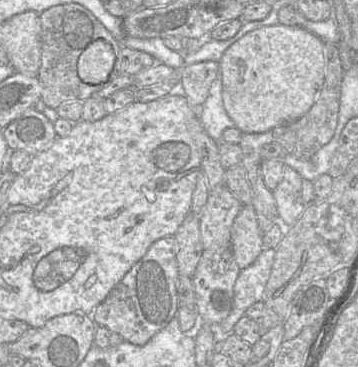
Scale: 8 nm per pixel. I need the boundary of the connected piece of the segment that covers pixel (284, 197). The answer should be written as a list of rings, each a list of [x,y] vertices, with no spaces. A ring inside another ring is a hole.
[[[284,164],[283,179],[272,191],[279,221],[285,227],[293,226],[306,208],[301,197],[302,180],[298,172]]]

